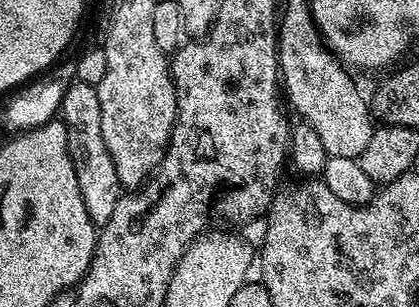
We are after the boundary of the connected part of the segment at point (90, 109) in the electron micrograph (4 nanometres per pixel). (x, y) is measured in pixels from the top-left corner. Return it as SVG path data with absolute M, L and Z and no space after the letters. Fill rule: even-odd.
M78 79L72 82L65 90L61 119L67 131L69 154L77 174L77 186L81 186L85 210L89 210L89 218L96 226L102 226L109 222L113 209L117 207L121 185L117 178L117 170L113 166L113 158L109 158L105 138L101 138L101 102L98 87Z

